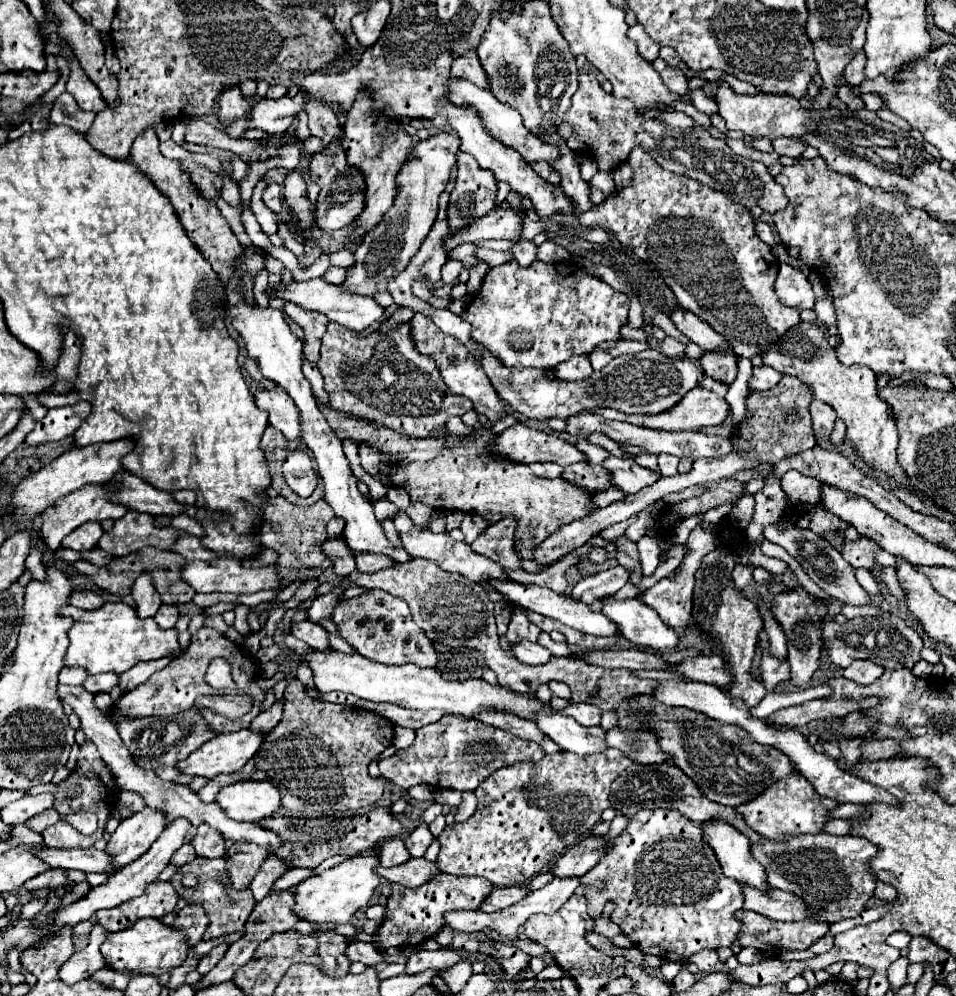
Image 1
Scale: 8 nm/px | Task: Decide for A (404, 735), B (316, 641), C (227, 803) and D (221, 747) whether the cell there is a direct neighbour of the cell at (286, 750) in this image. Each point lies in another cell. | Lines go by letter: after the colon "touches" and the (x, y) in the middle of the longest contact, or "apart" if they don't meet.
A: touches (392, 735)
B: apart
C: touches (254, 780)
D: touches (243, 766)

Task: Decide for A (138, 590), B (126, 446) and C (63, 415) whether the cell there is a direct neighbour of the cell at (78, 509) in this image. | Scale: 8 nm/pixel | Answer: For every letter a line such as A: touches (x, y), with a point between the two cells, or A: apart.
A: apart
B: touches (74, 491)
C: apart

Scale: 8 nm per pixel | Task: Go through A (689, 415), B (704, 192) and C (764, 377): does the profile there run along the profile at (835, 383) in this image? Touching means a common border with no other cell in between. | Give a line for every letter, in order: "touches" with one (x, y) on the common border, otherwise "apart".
A: apart
B: touches (780, 337)
C: touches (774, 368)

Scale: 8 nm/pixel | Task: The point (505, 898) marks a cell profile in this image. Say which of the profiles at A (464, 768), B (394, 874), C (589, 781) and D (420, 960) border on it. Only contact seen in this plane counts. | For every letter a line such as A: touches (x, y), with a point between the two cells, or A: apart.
A: apart
B: apart
C: touches (510, 886)
D: apart

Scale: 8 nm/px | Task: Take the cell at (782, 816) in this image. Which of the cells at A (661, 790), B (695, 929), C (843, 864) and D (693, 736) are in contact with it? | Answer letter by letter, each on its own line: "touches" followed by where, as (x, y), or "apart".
A: touches (748, 825)
B: apart
C: touches (794, 836)
D: touches (765, 790)

